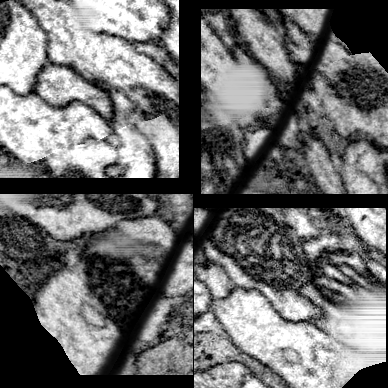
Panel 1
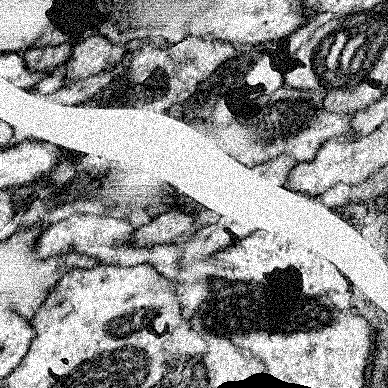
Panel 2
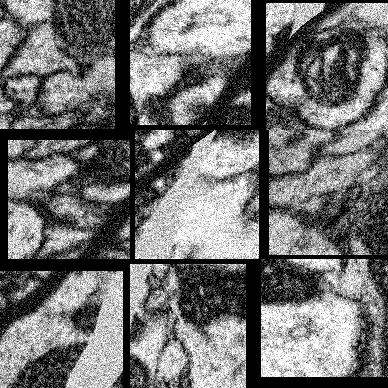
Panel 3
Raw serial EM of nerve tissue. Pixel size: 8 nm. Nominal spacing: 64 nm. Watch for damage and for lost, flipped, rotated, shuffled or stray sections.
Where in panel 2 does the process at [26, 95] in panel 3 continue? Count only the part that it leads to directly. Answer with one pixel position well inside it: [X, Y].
[50, 57]

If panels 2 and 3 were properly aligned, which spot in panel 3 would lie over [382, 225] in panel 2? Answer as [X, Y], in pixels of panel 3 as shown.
[373, 233]

